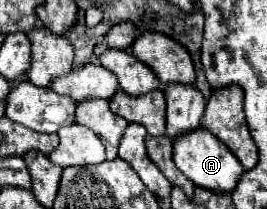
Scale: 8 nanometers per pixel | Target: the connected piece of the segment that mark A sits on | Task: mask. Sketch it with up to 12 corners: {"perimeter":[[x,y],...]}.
{"perimeter":[[205,127],[173,139],[195,185],[231,193],[245,171]]}

